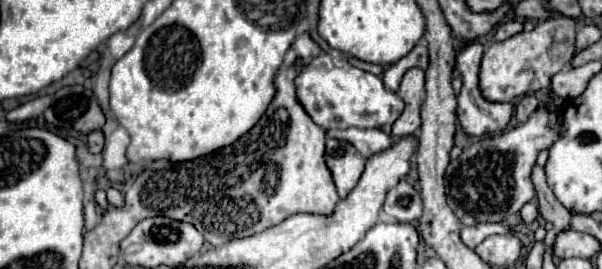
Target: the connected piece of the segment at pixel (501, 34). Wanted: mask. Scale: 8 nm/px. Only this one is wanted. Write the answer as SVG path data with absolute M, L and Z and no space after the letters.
M506 21L506 23L502 23L502 25L498 27L498 31L496 31L496 35L494 35L494 41L504 41L504 39L520 33L522 29L524 29L524 25L522 25L520 21Z

